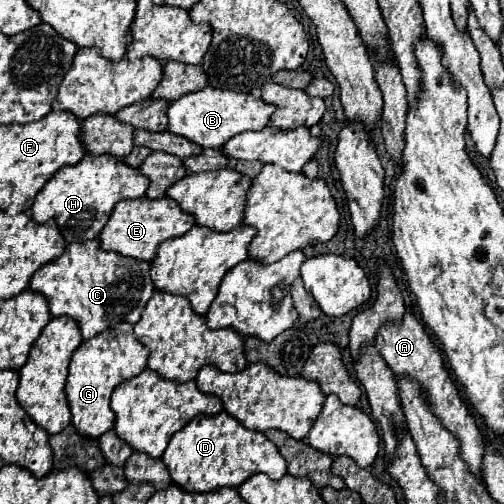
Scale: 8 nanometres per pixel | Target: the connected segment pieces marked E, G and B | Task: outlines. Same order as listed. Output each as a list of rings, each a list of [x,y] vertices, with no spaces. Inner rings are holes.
[[[140,197],[132,201],[126,199],[114,207],[108,223],[98,235],[98,241],[100,241],[100,249],[104,251],[114,251],[120,253],[122,257],[132,257],[138,261],[152,261],[160,241],[180,237],[186,231],[190,231],[194,225],[196,223],[192,221],[192,217],[188,217],[188,213],[184,213],[176,205],[176,201],[168,201],[168,197],[156,201],[148,201],[148,197]]]
[[[118,323],[113,328],[122,328],[122,333],[120,329],[112,329],[110,335],[108,329],[108,333],[100,333],[100,337],[84,341],[74,351],[70,361],[70,373],[66,379],[66,399],[72,413],[72,425],[76,425],[74,429],[88,439],[98,439],[102,433],[112,429],[114,421],[114,413],[110,409],[112,391],[120,383],[140,375],[146,369],[148,351],[134,339],[133,326],[129,323]]]
[[[204,87],[202,91],[188,93],[168,107],[168,131],[188,141],[204,147],[204,149],[220,149],[228,137],[234,137],[244,131],[260,131],[268,125],[272,115],[272,105],[264,105],[262,99],[252,97],[250,93],[232,93],[214,87]]]

